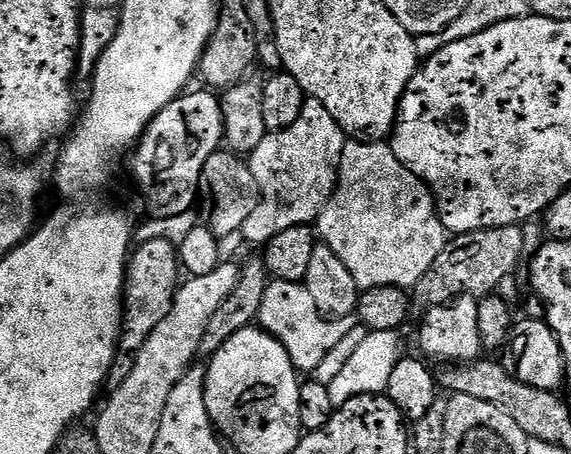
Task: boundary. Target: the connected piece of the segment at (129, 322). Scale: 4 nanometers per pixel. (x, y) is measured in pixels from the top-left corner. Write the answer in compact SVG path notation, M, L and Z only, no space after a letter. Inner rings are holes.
M153 237L139 245L132 250L127 266L123 328L121 339L117 342L117 357L113 361L107 382L110 390L117 389L127 379L127 375L131 375L137 352L143 347L147 335L151 335L151 331L155 331L155 327L159 327L159 323L167 319L167 311L171 311L175 295L183 281L179 249L174 242L172 245L165 237Z

